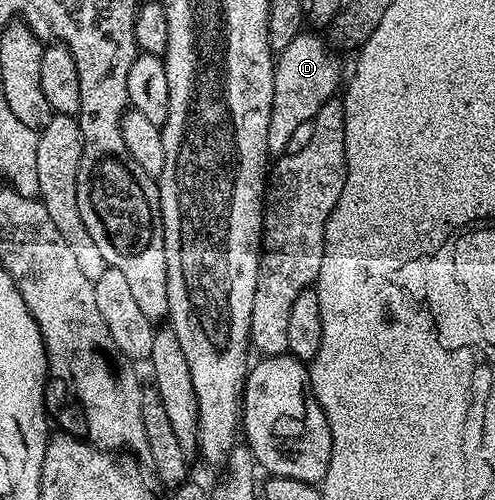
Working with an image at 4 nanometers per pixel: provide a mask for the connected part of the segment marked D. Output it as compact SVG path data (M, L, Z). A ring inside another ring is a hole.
M303 33L292 41L292 45L277 52L272 117L268 121L268 152L271 156L281 156L288 145L288 137L292 137L292 132L299 125L314 120L318 110L339 94L344 71L342 75L342 67L338 64L337 57L333 55L335 52L331 50L323 36L322 39L318 35Z

